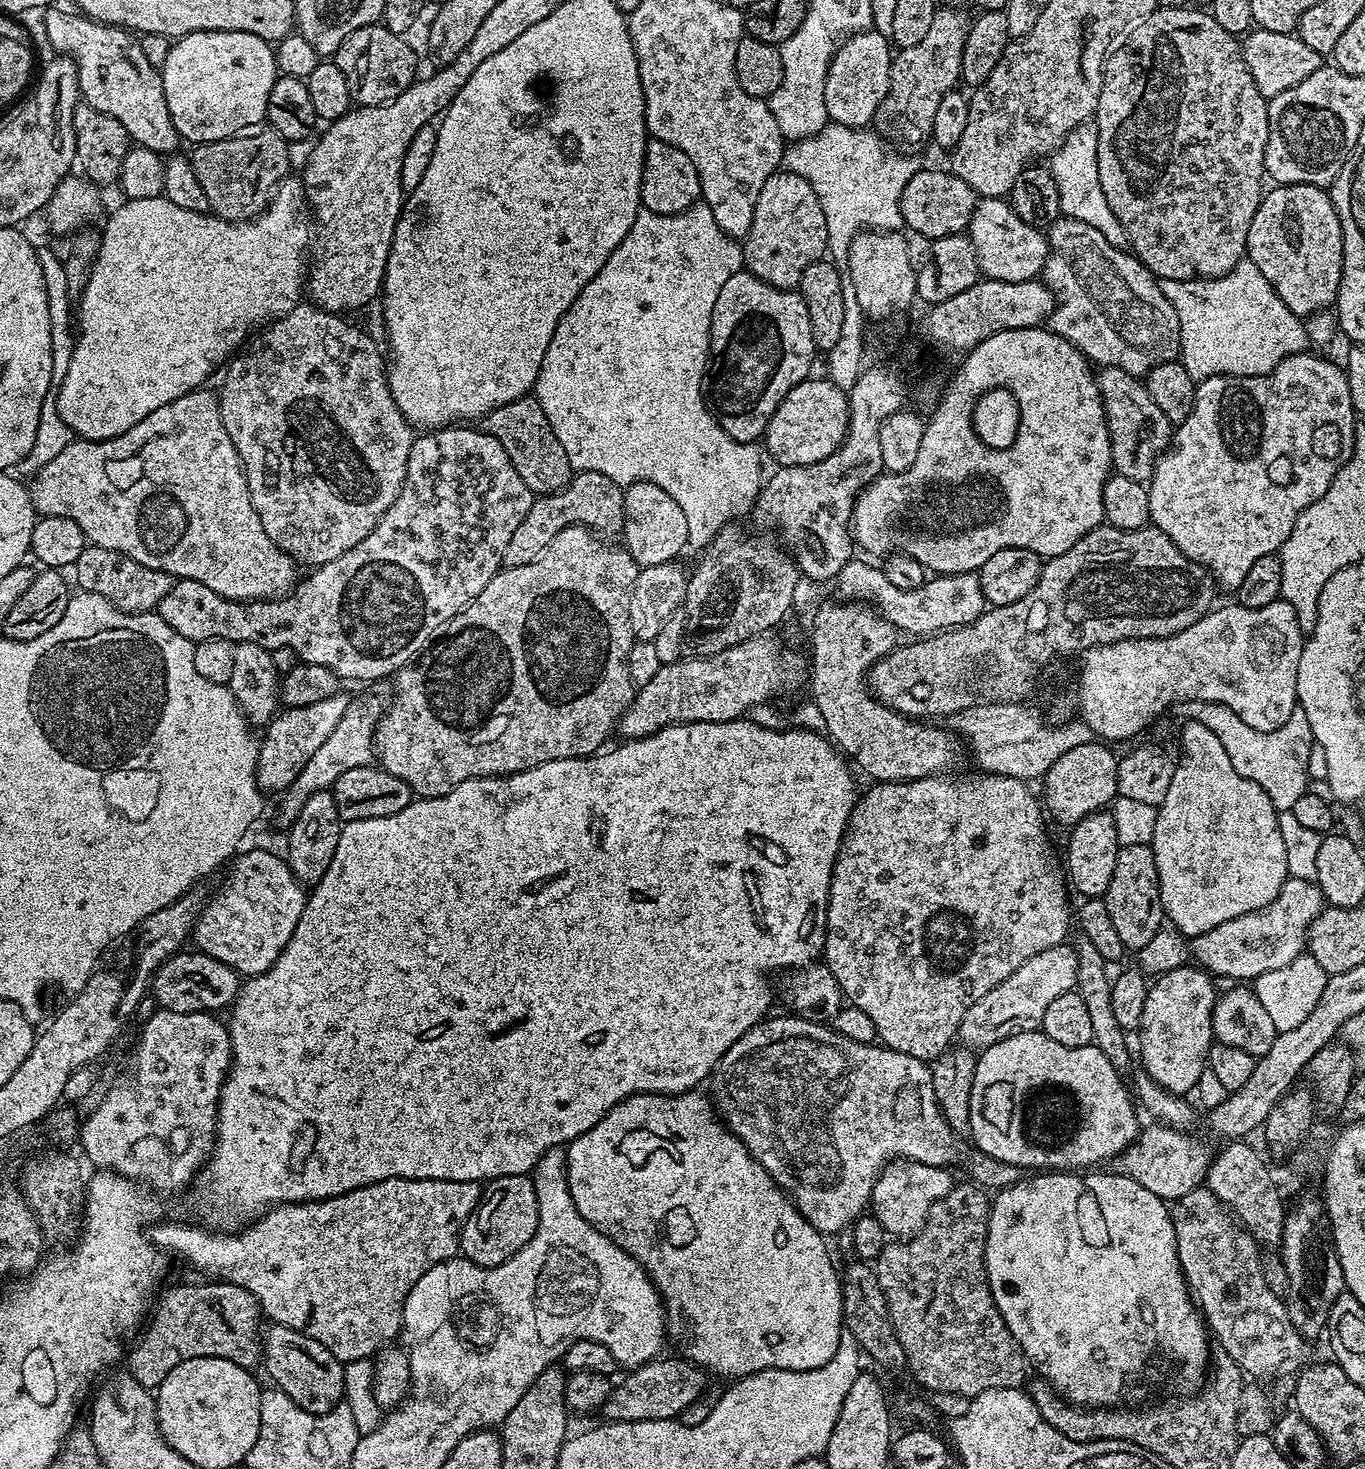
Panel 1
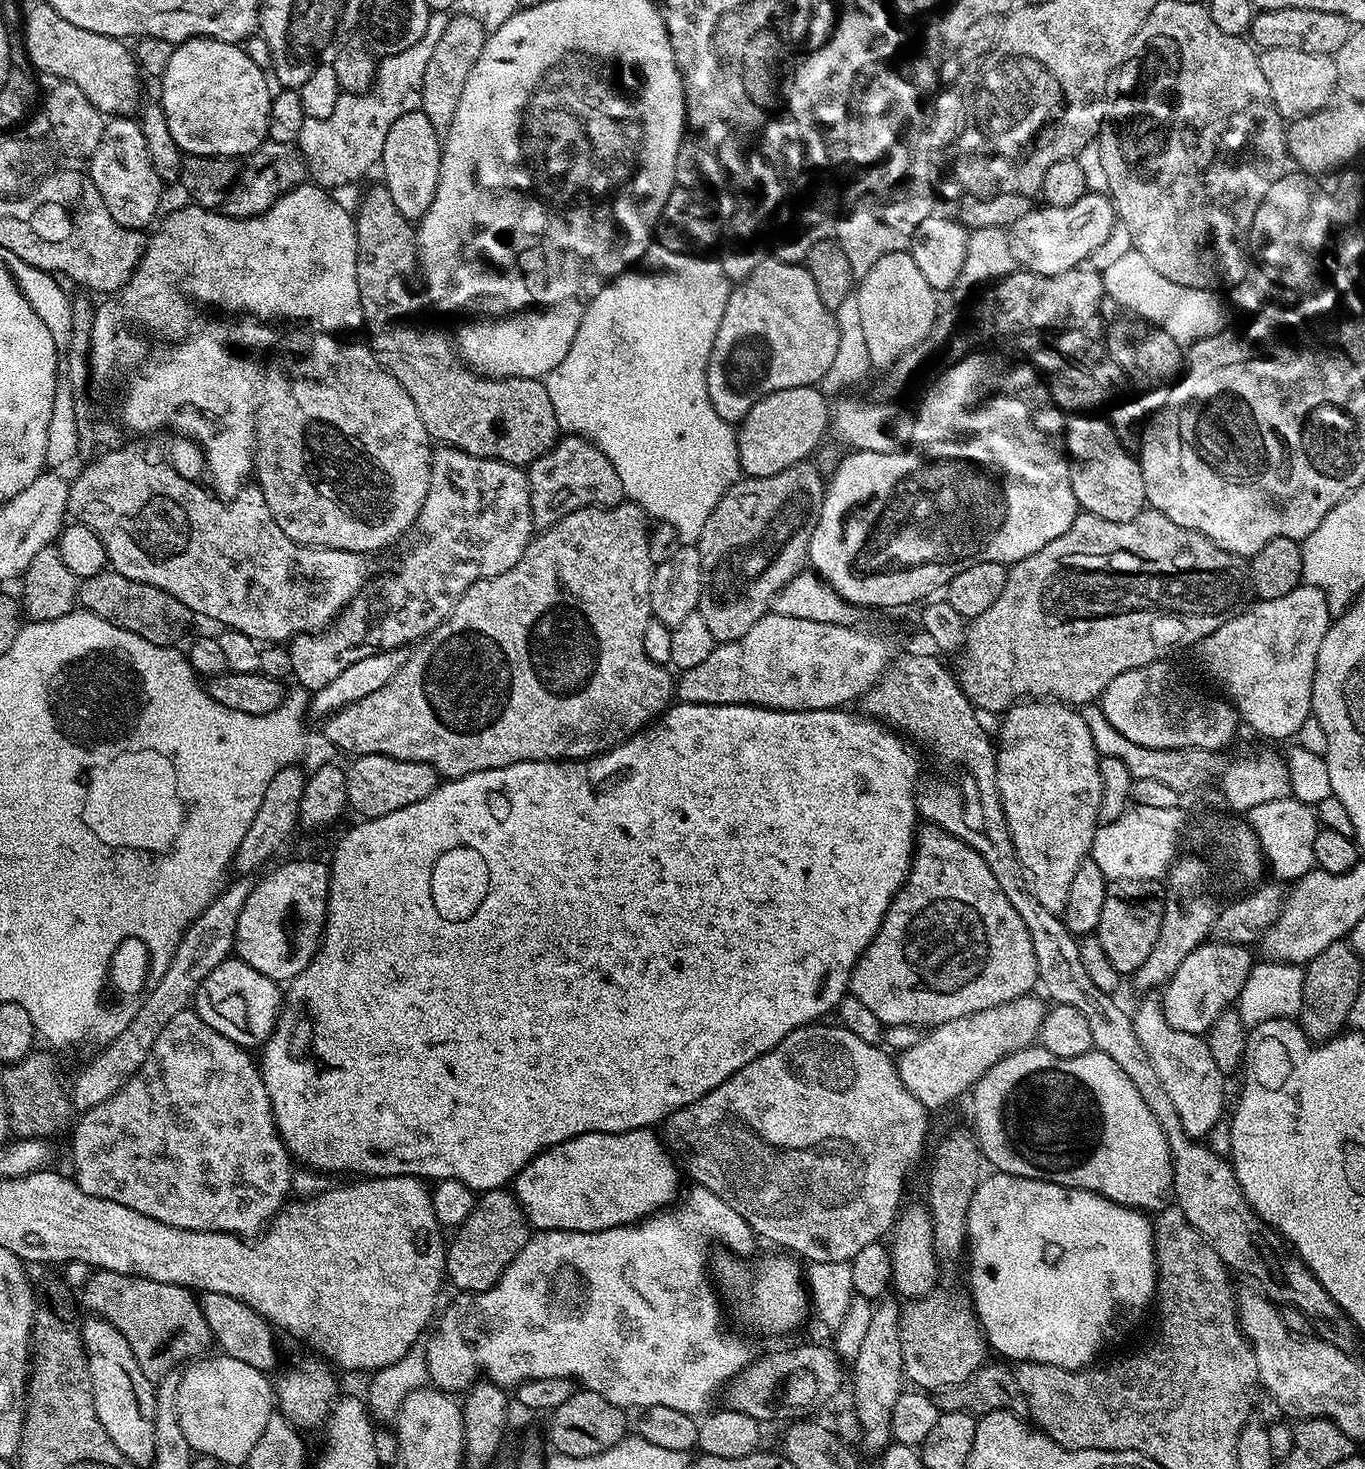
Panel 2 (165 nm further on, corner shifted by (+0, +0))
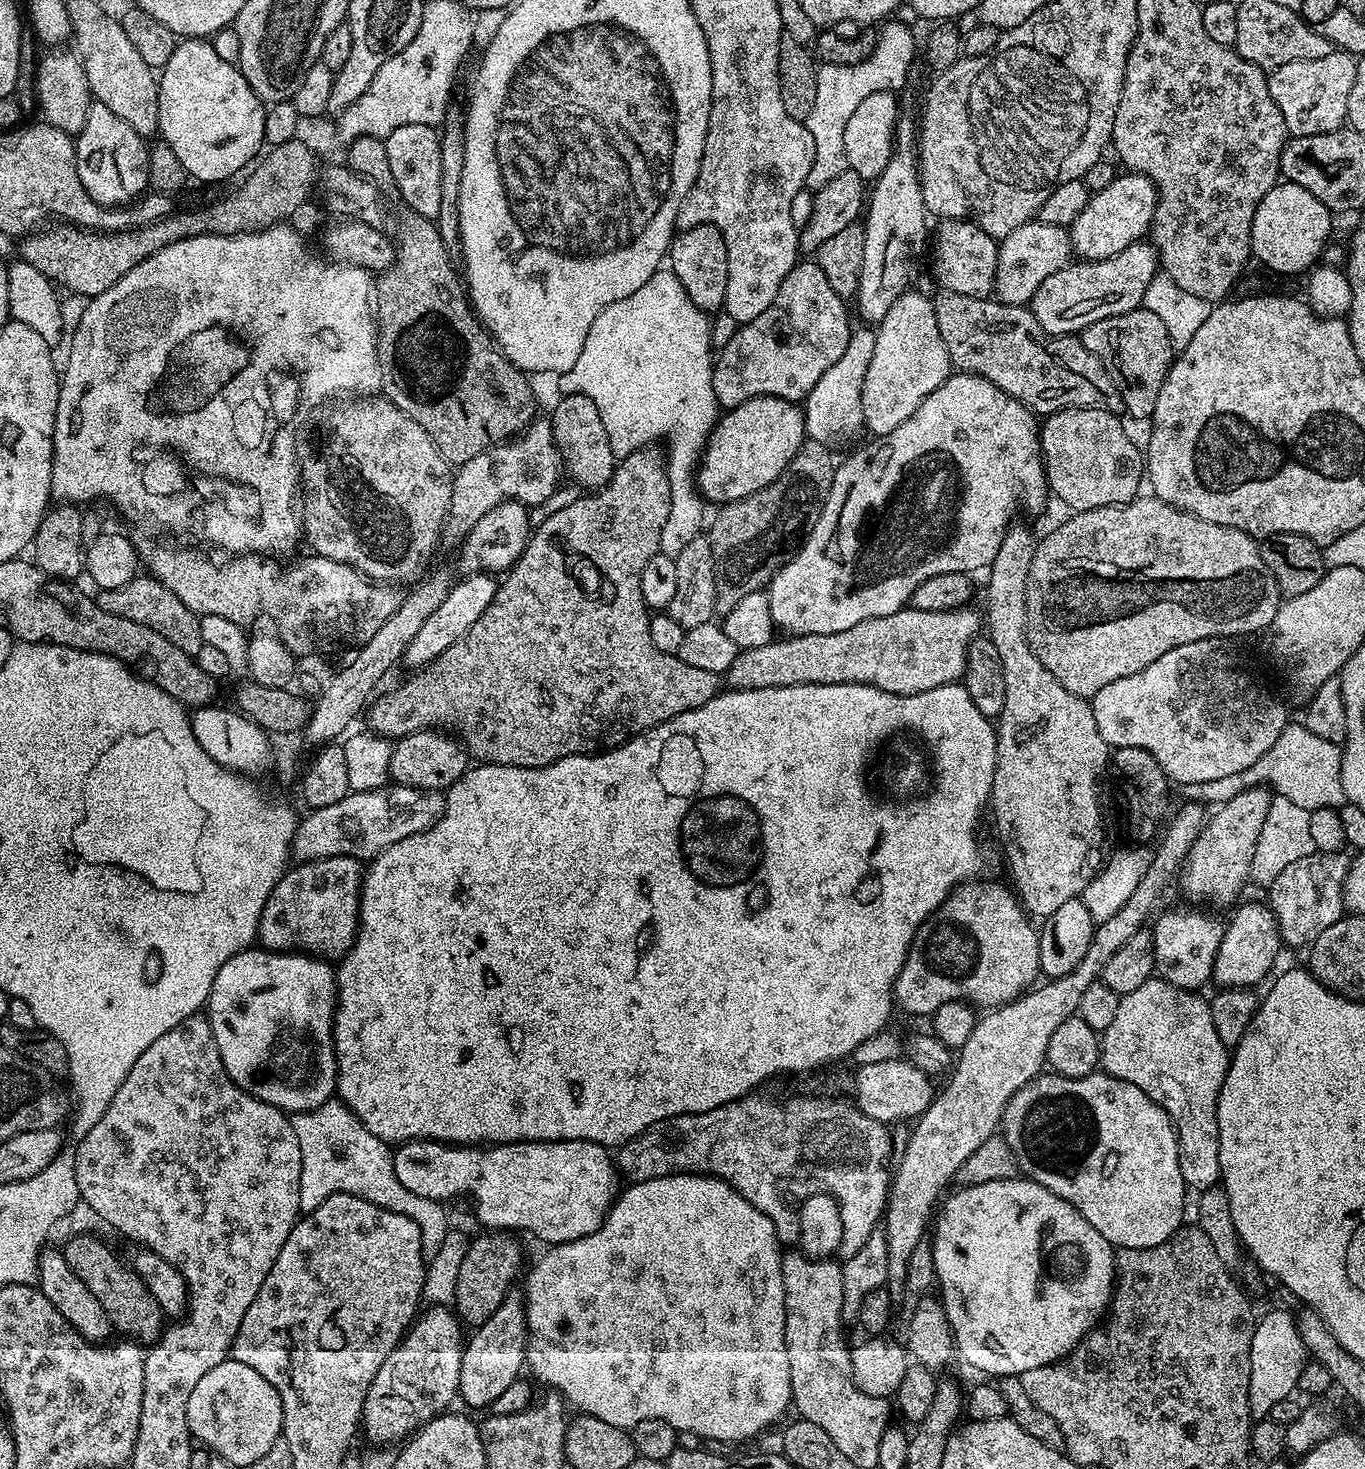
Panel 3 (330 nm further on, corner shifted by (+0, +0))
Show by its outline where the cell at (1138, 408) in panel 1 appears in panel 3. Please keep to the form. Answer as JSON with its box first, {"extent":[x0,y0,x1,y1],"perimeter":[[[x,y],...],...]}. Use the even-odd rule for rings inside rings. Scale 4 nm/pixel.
{"extent":[935,291,1124,414],"perimeter":[[[945,291],[940,297],[935,297],[936,317],[938,318],[938,334],[942,334],[942,342],[946,342],[946,350],[950,354],[953,365],[959,371],[969,372],[975,376],[986,378],[990,382],[994,382],[994,386],[998,386],[998,390],[1002,390],[1006,394],[1010,394],[1010,398],[1014,398],[1018,402],[1022,402],[1026,407],[1032,409],[1036,414],[1047,414],[1049,412],[1057,412],[1063,408],[1107,408],[1108,411],[1117,414],[1124,412],[1124,403],[1118,394],[1118,390],[1114,386],[1114,382],[1110,378],[1110,374],[1106,374],[1106,370],[1102,366],[1102,362],[1098,362],[1098,358],[1094,358],[1094,354],[1090,354],[1090,350],[1086,350],[1086,346],[1082,346],[1082,342],[1075,335],[1051,336],[1046,330],[1042,330],[1042,326],[1038,326],[1038,322],[1034,318],[1034,314],[1027,307],[1018,304],[1001,304],[995,298],[981,298],[980,296],[967,296],[966,294],[958,294]]]}

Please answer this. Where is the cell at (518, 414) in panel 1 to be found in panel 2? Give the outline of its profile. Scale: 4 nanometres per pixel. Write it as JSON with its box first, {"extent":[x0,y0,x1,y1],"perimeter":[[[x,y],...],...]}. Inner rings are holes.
{"extent":[355,182,561,466],"perimeter":[[[382,182],[372,184],[364,192],[364,197],[360,200],[360,213],[355,213],[356,221],[356,237],[358,238],[358,262],[356,263],[356,273],[358,274],[358,294],[362,302],[362,310],[364,311],[363,327],[368,328],[367,343],[370,345],[376,357],[380,360],[380,365],[387,370],[394,378],[398,378],[398,382],[402,382],[402,390],[406,390],[406,394],[410,394],[410,398],[414,398],[414,406],[418,406],[418,414],[422,418],[422,426],[426,426],[429,437],[433,441],[439,442],[441,445],[449,448],[457,448],[466,454],[474,454],[482,458],[490,458],[491,460],[501,460],[507,464],[517,466],[527,466],[533,464],[538,458],[542,458],[542,454],[554,447],[558,437],[561,435],[558,426],[558,418],[554,414],[554,405],[550,402],[550,394],[546,394],[546,386],[543,379],[531,380],[530,378],[502,378],[496,376],[482,376],[472,371],[463,360],[460,359],[457,349],[454,347],[453,341],[440,328],[423,328],[410,313],[404,312],[404,287],[411,282],[412,276],[417,275],[418,265],[416,262],[416,230],[413,221],[402,218],[402,214],[398,214],[398,206],[394,206],[394,201],[390,199],[390,190],[386,190],[386,186]]]}

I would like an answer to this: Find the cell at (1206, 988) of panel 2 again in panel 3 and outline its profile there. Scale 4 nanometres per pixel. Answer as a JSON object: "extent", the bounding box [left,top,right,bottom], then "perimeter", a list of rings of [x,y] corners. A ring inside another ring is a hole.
{"extent":[1212,903,1282,988],"perimeter":[[[1267,903],[1243,904],[1235,909],[1237,912],[1233,914],[1232,921],[1227,921],[1224,937],[1214,958],[1212,980],[1218,982],[1220,988],[1252,988],[1259,980],[1267,981],[1268,971],[1275,966],[1282,949],[1280,931]]]}

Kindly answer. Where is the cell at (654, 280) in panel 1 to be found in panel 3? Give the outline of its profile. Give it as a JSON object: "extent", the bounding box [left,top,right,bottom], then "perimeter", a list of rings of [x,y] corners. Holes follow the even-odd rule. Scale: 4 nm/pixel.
{"extent":[559,270,718,558],"perimeter":[[[671,270],[658,271],[650,278],[650,282],[646,282],[646,286],[641,286],[639,290],[634,290],[634,294],[630,294],[630,298],[622,298],[618,302],[606,306],[606,310],[602,310],[602,314],[598,314],[598,318],[594,318],[594,326],[590,326],[590,334],[586,334],[586,342],[582,346],[582,354],[578,354],[578,362],[574,362],[572,369],[559,377],[561,388],[559,391],[561,393],[586,394],[586,398],[590,398],[590,402],[594,402],[594,406],[598,406],[598,414],[602,418],[602,426],[606,426],[606,434],[610,438],[610,446],[617,457],[623,458],[632,452],[637,452],[639,448],[655,445],[657,442],[660,442],[656,440],[662,439],[663,436],[668,439],[666,471],[668,481],[670,482],[670,518],[666,518],[666,526],[662,526],[662,538],[660,539],[660,552],[663,555],[668,555],[668,558],[675,558],[682,550],[682,546],[686,546],[686,542],[690,542],[694,537],[701,535],[703,528],[700,527],[703,524],[705,527],[706,524],[706,516],[704,520],[704,507],[706,507],[706,504],[697,489],[695,474],[704,451],[704,446],[708,443],[708,435],[711,434],[712,428],[718,419],[718,405],[716,403],[716,395],[712,389],[714,348],[712,352],[712,332],[708,329],[708,320],[710,320],[709,313],[703,312],[698,306],[694,306],[694,302],[690,302],[682,282],[678,282],[678,278]]]}

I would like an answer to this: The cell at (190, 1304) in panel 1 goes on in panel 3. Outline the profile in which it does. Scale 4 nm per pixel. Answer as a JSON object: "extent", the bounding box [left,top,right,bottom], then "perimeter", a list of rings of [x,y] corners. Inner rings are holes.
{"extent":[62,1236,166,1346],"perimeter":[[[72,1236],[62,1244],[62,1251],[66,1266],[70,1266],[75,1276],[82,1278],[90,1294],[98,1298],[102,1310],[106,1310],[106,1318],[110,1318],[113,1329],[120,1332],[121,1337],[141,1346],[151,1346],[159,1340],[166,1317],[158,1302],[154,1302],[154,1294],[146,1290],[142,1280],[127,1263],[120,1264],[119,1258],[96,1236]]]}

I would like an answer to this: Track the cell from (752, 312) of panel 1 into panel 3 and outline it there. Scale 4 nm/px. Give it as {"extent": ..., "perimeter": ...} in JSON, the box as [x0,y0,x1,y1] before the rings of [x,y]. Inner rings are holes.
{"extent":[712,259,854,410],"perimeter":[[[801,259],[782,278],[774,302],[758,318],[739,325],[724,349],[719,349],[712,366],[717,405],[727,410],[759,396],[803,401],[822,374],[846,351],[854,329],[853,322],[848,321],[848,308],[843,298],[834,294],[815,259]]]}

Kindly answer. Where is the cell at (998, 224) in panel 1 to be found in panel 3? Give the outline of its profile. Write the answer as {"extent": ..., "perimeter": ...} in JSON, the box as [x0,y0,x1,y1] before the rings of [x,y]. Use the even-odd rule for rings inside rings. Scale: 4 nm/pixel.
{"extent":[1070,170,1156,260],"perimeter":[[[1131,170],[1118,174],[1106,190],[1091,193],[1082,214],[1074,218],[1070,226],[1073,253],[1086,260],[1101,260],[1143,241],[1152,227],[1155,209],[1156,187],[1150,177]]]}

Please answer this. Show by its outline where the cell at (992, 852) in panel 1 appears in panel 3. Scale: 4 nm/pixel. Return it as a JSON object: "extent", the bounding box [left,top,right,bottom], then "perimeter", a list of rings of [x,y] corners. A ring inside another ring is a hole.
{"extent":[892,883,1041,1018],"perimeter":[[[976,883],[959,884],[917,930],[906,954],[906,962],[892,987],[899,1011],[901,1008],[912,1016],[928,1018],[938,1010],[938,1006],[946,1006],[946,1002],[959,1000],[980,1010],[991,1010],[1017,1000],[1037,983],[1036,976],[1041,975],[1038,958],[1040,937],[1034,924],[1032,928],[1033,921],[1029,913],[1024,911],[1011,887]]]}

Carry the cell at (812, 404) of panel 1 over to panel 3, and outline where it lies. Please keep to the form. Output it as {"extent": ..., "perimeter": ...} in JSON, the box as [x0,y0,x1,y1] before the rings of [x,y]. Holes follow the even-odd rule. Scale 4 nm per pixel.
{"extent":[696,396,805,506],"perimeter":[[[759,396],[742,402],[736,408],[727,409],[717,419],[711,434],[708,435],[708,443],[704,446],[696,470],[696,486],[701,497],[708,502],[713,500],[716,506],[723,506],[762,490],[770,482],[774,482],[774,478],[784,473],[790,458],[798,454],[805,439],[804,414],[799,403],[777,396]]]}

